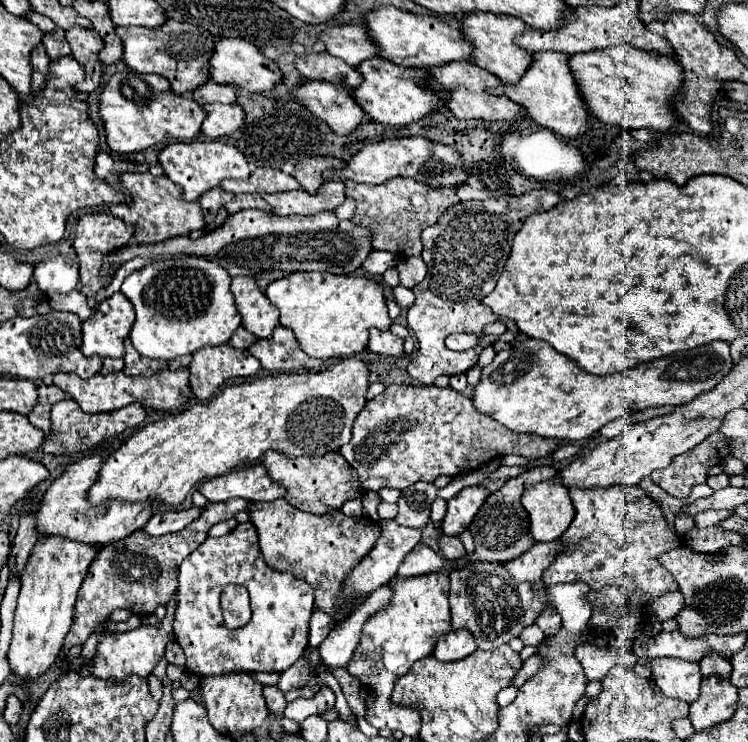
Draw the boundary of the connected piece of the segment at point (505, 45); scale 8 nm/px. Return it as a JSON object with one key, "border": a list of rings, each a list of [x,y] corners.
{"border":[[[467,13],[461,19],[459,25],[465,41],[471,43],[471,55],[469,61],[479,65],[481,69],[493,73],[503,83],[517,83],[523,75],[523,71],[531,65],[531,53],[515,45],[515,37],[527,31],[527,25],[521,19],[509,17],[509,15],[495,15],[495,13]]]}

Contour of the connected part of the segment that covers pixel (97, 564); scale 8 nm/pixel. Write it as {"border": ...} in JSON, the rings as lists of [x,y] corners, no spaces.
{"border":[[[243,499],[209,503],[203,509],[201,517],[189,523],[187,529],[181,529],[179,533],[167,533],[163,537],[147,537],[143,529],[137,529],[135,533],[131,533],[131,537],[117,541],[117,545],[105,545],[95,557],[95,561],[91,563],[87,577],[81,583],[77,603],[73,609],[75,613],[73,625],[65,637],[63,649],[55,665],[61,667],[67,657],[67,649],[71,649],[73,645],[83,645],[87,637],[91,635],[91,631],[99,623],[103,623],[115,609],[129,609],[131,613],[145,617],[145,615],[151,615],[157,609],[157,605],[167,605],[173,591],[177,589],[177,575],[179,575],[181,561],[187,555],[191,555],[207,539],[207,531],[215,523],[235,517],[235,513],[245,511],[247,505],[249,503]]]}

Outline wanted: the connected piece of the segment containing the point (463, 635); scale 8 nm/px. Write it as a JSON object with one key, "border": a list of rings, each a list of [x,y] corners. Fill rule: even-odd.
{"border":[[[457,629],[457,631],[449,631],[447,635],[439,637],[433,655],[439,661],[457,661],[463,659],[467,655],[471,655],[477,649],[475,639],[471,637],[471,633],[467,633],[465,629]]]}

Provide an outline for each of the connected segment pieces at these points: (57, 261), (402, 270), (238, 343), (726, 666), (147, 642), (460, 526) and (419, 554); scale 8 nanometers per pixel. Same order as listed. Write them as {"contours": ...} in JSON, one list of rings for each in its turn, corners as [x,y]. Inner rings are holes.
{"contours":[[[[51,257],[35,265],[33,279],[45,295],[69,293],[77,289],[79,283],[79,265],[71,259]]],[[[421,257],[401,259],[401,263],[397,265],[397,271],[399,271],[399,283],[407,289],[413,289],[425,277],[425,263]]],[[[239,325],[239,329],[231,335],[231,341],[229,345],[231,347],[239,347],[239,349],[247,349],[249,345],[253,345],[257,341],[257,337],[253,333],[249,333],[243,325]]],[[[709,653],[707,657],[703,657],[703,661],[699,663],[701,665],[701,673],[703,677],[709,677],[709,675],[721,675],[721,677],[727,677],[731,673],[731,663],[727,657],[719,655],[719,653]]],[[[177,591],[175,597],[171,599],[171,603],[167,605],[167,617],[161,621],[161,627],[149,627],[149,625],[141,625],[133,631],[125,631],[125,633],[101,633],[99,635],[99,643],[97,643],[97,653],[95,657],[89,661],[89,673],[99,677],[99,679],[119,679],[123,681],[129,675],[139,675],[139,677],[147,677],[157,661],[165,655],[165,645],[171,641],[173,637],[173,613],[175,613],[175,601],[177,601]]],[[[471,485],[467,489],[461,489],[455,497],[447,501],[447,515],[441,521],[441,529],[445,535],[459,535],[469,527],[475,513],[483,505],[483,501],[489,497],[489,489],[483,485]]],[[[419,543],[415,545],[415,549],[403,559],[403,563],[399,565],[397,575],[401,577],[415,577],[415,575],[425,575],[425,573],[435,573],[441,571],[443,567],[447,567],[449,561],[443,559],[441,555],[437,555],[431,547]]]]}

